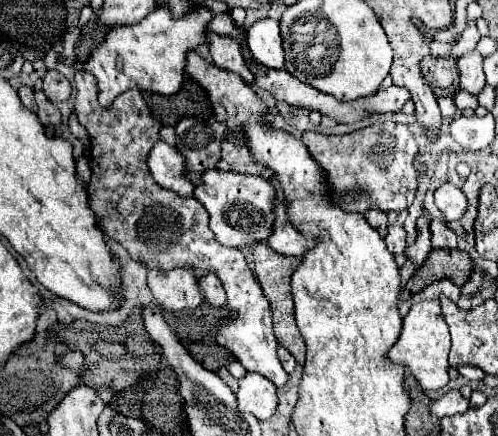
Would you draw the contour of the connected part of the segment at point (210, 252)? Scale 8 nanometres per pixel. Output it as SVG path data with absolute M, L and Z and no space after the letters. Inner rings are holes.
M76 71L74 83L76 83L76 89L78 89L78 95L74 99L74 111L76 111L78 119L80 119L80 123L88 129L88 135L90 135L90 167L92 173L90 183L88 183L88 196L90 208L96 213L100 228L106 231L106 235L110 239L118 241L130 253L130 257L134 261L144 263L148 269L168 271L168 269L192 265L194 269L202 269L202 271L208 269L208 271L216 273L222 279L226 295L228 295L226 307L236 311L236 319L222 325L222 329L218 331L216 341L222 347L226 347L248 371L256 371L256 373L264 375L276 387L286 385L288 383L288 373L284 371L282 363L276 357L278 341L276 341L274 331L272 331L272 311L270 311L268 299L264 297L262 287L256 281L256 277L252 275L244 255L240 251L236 251L236 249L226 249L220 243L216 243L214 233L208 227L208 213L202 207L202 203L198 203L198 199L180 197L174 191L162 189L150 175L148 153L154 147L154 143L160 141L162 121L152 115L152 111L148 109L142 93L136 91L136 89L118 95L118 99L112 103L110 109L102 109L100 103L98 103L96 79L88 71Z

